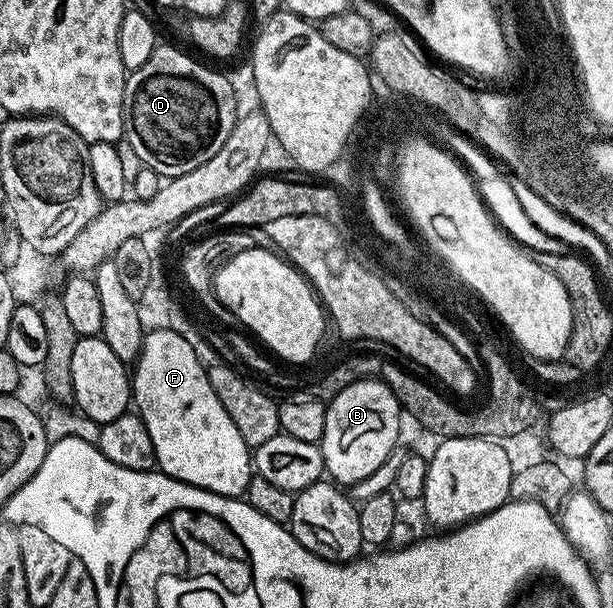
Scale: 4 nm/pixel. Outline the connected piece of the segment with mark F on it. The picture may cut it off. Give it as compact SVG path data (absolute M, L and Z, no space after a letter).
M148 329L133 363L130 380L133 406L149 432L149 440L153 440L158 469L190 486L226 498L243 498L253 477L253 450L241 440L241 432L237 432L237 424L229 420L229 412L221 408L221 400L217 400L217 392L213 392L213 384L207 379L207 368L197 360L192 339L170 329Z

